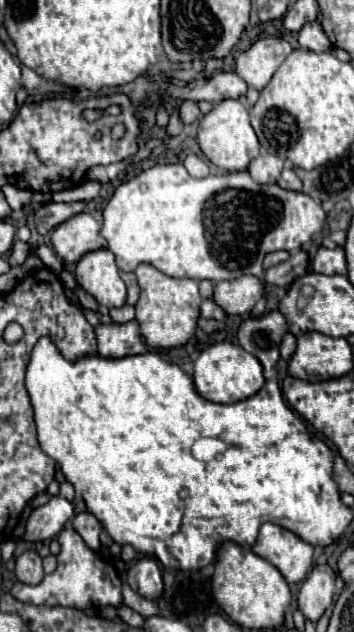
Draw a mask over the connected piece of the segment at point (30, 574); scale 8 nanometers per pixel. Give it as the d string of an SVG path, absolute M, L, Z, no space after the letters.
M24 551L18 559L16 559L16 577L22 583L28 585L38 585L44 577L42 571L42 559L36 551Z

